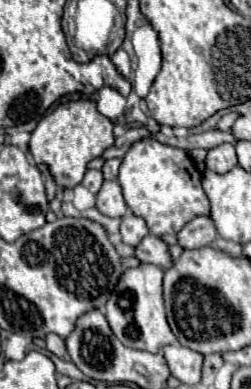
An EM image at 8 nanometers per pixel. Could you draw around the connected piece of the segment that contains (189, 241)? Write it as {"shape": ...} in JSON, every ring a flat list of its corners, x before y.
{"shape":[[198,215,192,221,188,221,180,231,178,231,178,245,182,249,198,249,198,247,206,247,214,241,216,237,216,229,214,229,214,221,210,215]]}

